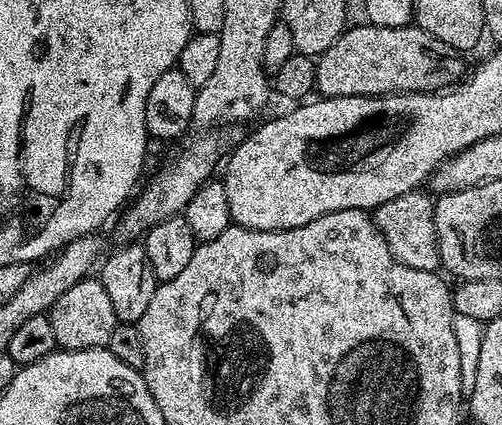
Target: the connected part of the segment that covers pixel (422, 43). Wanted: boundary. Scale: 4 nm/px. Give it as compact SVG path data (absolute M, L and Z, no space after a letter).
M361 22L358 28L346 27L338 40L328 45L320 57L316 57L316 91L327 96L392 96L398 92L440 92L456 85L466 75L462 57L454 48L439 42L422 28L376 28L374 24Z

